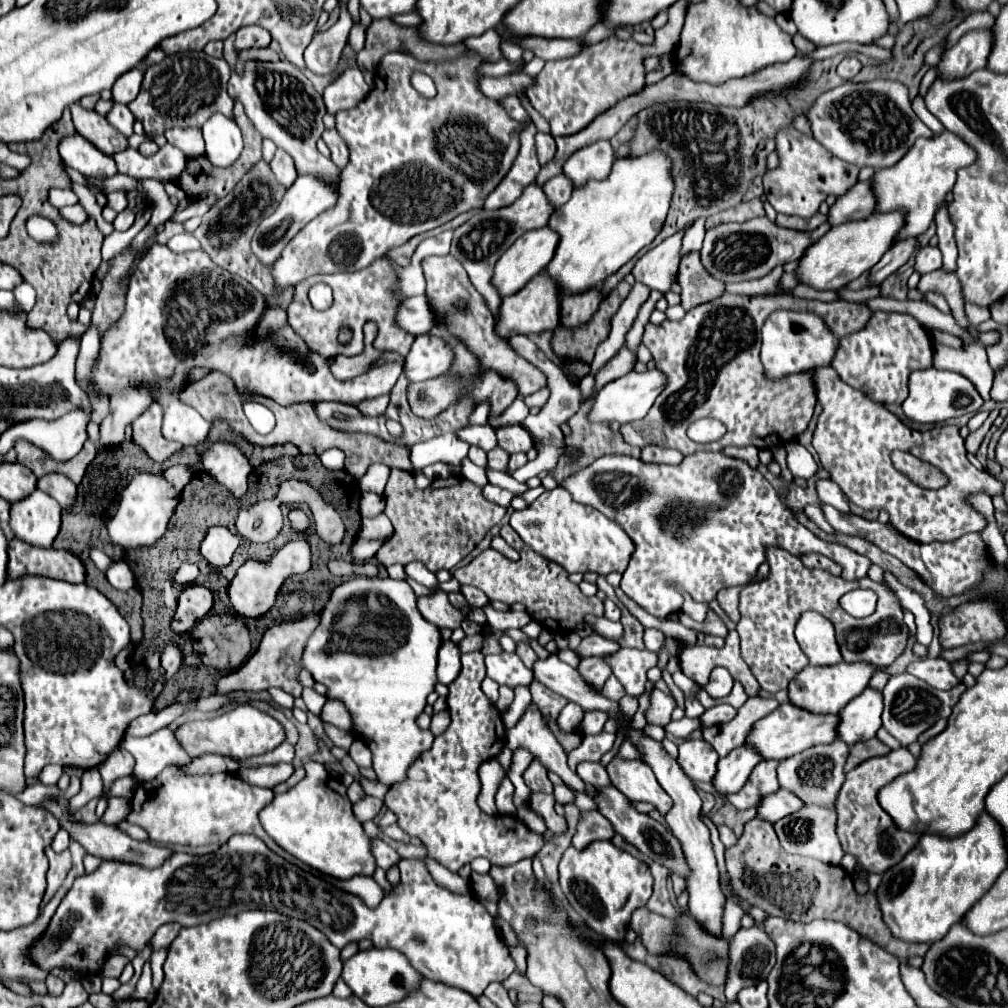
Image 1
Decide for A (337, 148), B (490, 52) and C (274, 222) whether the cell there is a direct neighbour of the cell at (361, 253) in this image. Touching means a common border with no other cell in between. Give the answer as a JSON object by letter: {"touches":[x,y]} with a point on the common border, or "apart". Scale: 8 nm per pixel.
{"A":{"touches":[346,144]},"B":{"touches":[477,53]},"C":{"touches":[307,223]}}

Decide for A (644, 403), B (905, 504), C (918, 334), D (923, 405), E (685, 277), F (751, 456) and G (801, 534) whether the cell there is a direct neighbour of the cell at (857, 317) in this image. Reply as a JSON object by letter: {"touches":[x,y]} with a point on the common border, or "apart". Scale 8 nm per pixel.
{"A":{"touches":[655,400]},"B":{"touches":[814,386]},"C":{"touches":[861,328]},"D":"apart","E":{"touches":[704,303]},"F":{"touches":[742,445]},"G":{"touches":[703,450]}}

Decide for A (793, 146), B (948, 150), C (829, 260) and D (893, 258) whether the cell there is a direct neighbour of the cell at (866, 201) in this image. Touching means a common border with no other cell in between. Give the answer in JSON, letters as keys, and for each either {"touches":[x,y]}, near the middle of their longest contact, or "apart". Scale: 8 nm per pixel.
{"A":{"touches":[848,191]},"B":{"touches":[874,194]},"C":{"touches":[854,219]},"D":"apart"}

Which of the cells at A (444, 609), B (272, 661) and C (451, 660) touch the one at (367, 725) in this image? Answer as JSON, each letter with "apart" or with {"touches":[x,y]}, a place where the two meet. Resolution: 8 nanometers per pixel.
{"A":{"touches":[424,617]},"B":{"touches":[307,640]},"C":{"touches":[436,660]}}

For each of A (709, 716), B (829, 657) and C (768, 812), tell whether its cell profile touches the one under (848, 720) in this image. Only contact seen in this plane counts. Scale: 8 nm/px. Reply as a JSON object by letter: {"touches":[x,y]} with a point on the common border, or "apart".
{"A":"apart","B":"apart","C":"apart"}

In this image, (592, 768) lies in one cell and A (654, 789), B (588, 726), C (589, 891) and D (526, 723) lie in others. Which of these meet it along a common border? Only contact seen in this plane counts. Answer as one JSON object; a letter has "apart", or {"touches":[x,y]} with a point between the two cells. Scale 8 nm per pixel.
{"A":{"touches":[608,776]},"B":"apart","C":"apart","D":{"touches":[580,777]}}

